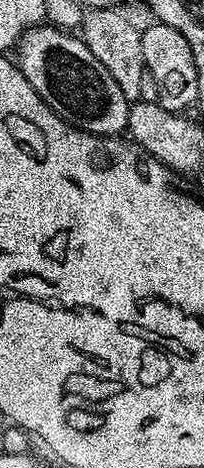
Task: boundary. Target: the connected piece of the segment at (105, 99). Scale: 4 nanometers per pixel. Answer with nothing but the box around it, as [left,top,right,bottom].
[16,25,131,137]

